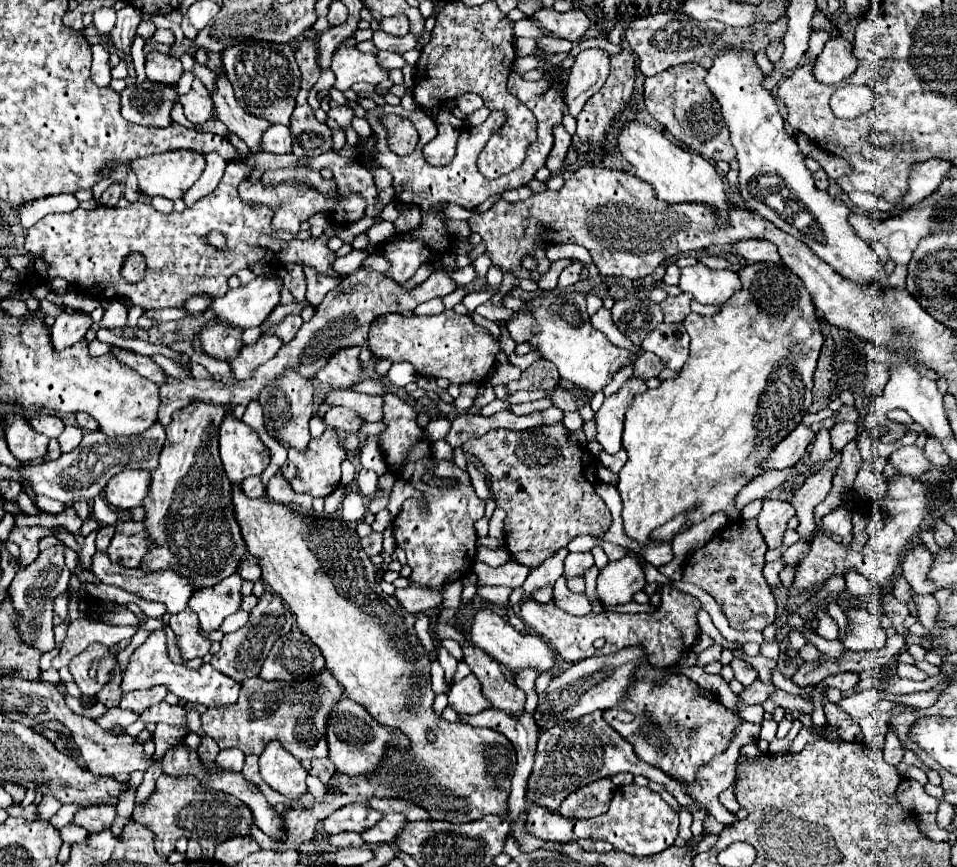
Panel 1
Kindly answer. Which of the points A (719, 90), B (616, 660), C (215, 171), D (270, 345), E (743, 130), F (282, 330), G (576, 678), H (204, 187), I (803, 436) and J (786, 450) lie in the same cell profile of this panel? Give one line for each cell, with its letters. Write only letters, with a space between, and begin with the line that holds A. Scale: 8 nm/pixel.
A E
B G
C H
D
F
I J

